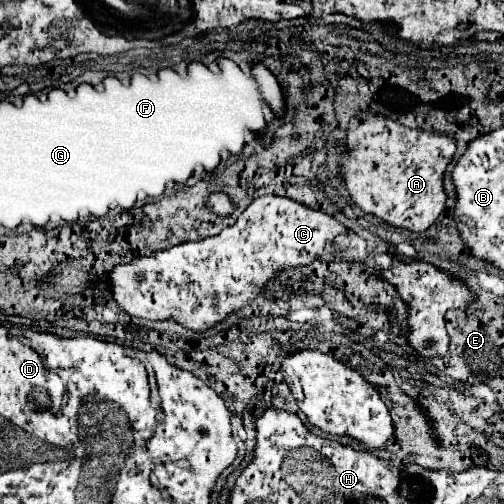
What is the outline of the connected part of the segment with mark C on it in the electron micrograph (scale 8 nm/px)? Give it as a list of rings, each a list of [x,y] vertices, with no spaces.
[[[267,195],[255,199],[241,215],[239,219],[223,229],[217,237],[209,237],[195,243],[183,243],[177,247],[169,247],[163,251],[157,251],[153,257],[137,257],[135,261],[127,265],[117,265],[111,273],[111,285],[113,285],[113,297],[115,301],[129,313],[141,319],[175,319],[181,325],[203,331],[217,321],[221,321],[227,313],[241,309],[245,303],[253,301],[253,297],[259,293],[259,289],[279,271],[285,267],[301,267],[309,265],[315,259],[321,261],[363,261],[367,257],[365,239],[361,239],[355,231],[347,229],[343,223],[339,223],[335,217],[311,209],[295,199],[279,197],[279,195]]]

